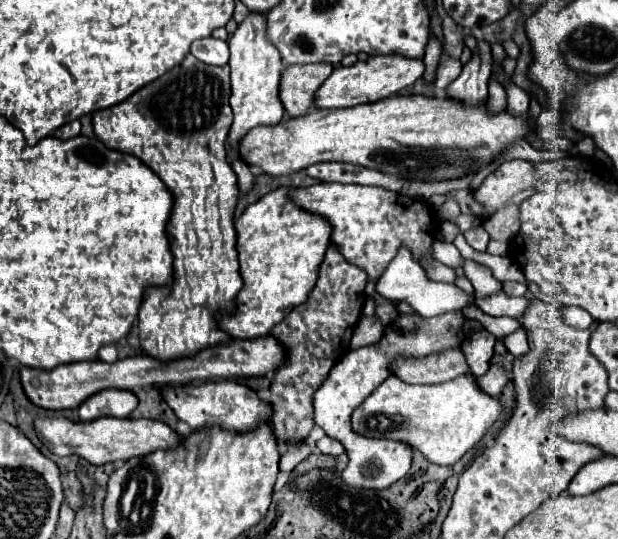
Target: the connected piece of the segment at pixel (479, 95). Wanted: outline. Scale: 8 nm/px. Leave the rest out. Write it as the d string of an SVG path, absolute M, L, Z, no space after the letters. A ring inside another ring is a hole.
M477 40L477 52L463 66L461 76L453 84L449 84L447 96L469 104L479 104L487 98L489 78L491 78L491 48L489 42Z

